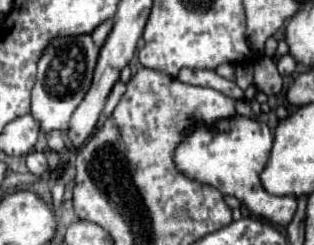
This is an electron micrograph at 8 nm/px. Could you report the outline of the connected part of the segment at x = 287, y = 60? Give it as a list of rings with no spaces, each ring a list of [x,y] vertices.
[[[286,53],[286,55],[282,55],[280,59],[278,59],[278,71],[280,71],[280,75],[290,75],[294,69],[296,69],[296,59],[290,55],[290,53]]]

